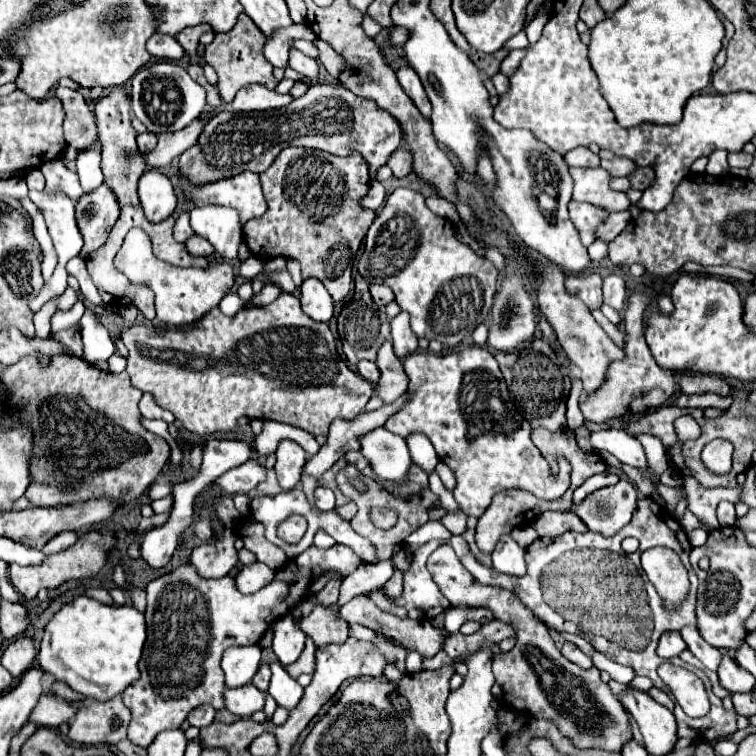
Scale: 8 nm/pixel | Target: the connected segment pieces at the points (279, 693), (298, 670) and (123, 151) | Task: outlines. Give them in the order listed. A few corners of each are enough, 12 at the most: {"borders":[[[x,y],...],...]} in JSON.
{"borders":[[[279,660],[269,664],[269,694],[291,710],[303,698],[303,688]],[[307,640],[301,658],[287,668],[293,678],[313,674],[317,647]],[[123,88],[95,102],[105,184],[139,204],[145,172]]]}

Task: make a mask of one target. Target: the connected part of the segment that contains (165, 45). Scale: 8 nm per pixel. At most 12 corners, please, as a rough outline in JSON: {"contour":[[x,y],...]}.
{"contour":[[175,38],[147,40],[147,52],[163,60],[181,60],[185,50]]}

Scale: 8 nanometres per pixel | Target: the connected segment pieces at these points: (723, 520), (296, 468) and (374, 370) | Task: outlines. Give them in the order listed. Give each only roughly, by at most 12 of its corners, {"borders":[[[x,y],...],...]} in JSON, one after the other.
{"borders":[[[720,502],[716,513],[722,528],[733,526],[735,504]],[[281,440],[275,472],[281,488],[293,490],[307,458],[293,440]],[[361,360],[359,374],[371,384],[379,382],[381,372],[375,362]]]}

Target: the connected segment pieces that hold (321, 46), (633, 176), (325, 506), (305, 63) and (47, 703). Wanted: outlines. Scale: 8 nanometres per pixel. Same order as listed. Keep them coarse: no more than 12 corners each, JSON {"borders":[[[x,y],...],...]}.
{"borders":[[[317,38],[319,62],[333,78],[343,70],[343,58],[327,42]],[[653,168],[629,174],[631,188],[643,192],[655,182]],[[317,488],[315,506],[321,512],[335,508],[333,490]],[[291,48],[289,66],[309,80],[319,76],[311,56]],[[43,694],[29,720],[57,728],[69,722],[77,704]]]}

